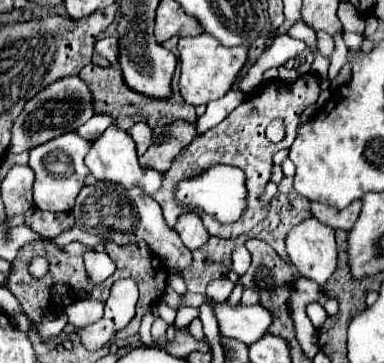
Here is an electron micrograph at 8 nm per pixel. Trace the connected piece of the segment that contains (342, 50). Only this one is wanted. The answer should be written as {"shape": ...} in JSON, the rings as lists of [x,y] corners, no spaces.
{"shape":[[[343,35],[334,36],[335,49],[330,58],[330,66],[328,70],[328,78],[332,84],[337,77],[339,71],[347,60],[348,48],[344,42]]]}

